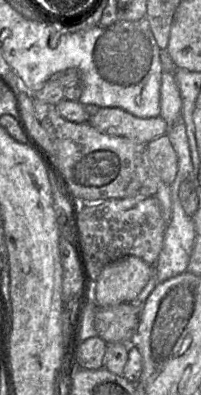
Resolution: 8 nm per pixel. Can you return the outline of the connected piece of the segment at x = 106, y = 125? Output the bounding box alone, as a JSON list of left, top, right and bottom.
[88,107,168,144]

